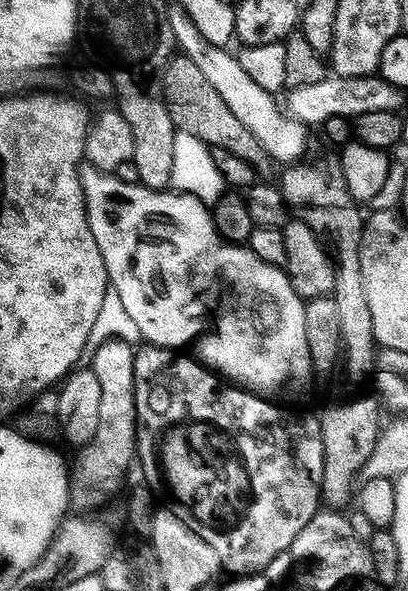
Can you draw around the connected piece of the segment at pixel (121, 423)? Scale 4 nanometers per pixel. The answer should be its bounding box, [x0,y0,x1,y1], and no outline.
[70,339,136,508]

